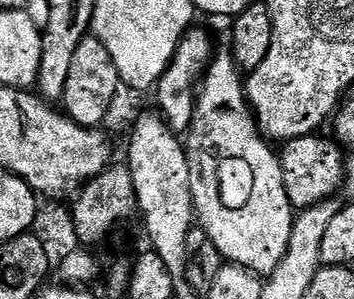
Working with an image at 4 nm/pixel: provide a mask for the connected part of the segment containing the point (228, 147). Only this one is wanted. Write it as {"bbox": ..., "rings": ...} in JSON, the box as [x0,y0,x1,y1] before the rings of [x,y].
{"bbox":[185,50,296,278],"rings":[[[224,50],[220,56],[218,53],[207,65],[195,97],[195,117],[186,133],[185,147],[198,227],[213,238],[213,246],[217,246],[224,261],[240,264],[260,278],[270,277],[271,272],[281,266],[281,258],[285,258],[289,250],[289,236],[295,225],[296,213],[285,194],[283,171],[276,149],[271,149],[274,147],[255,123],[255,113],[247,102],[244,73],[239,71],[230,51]]]}

